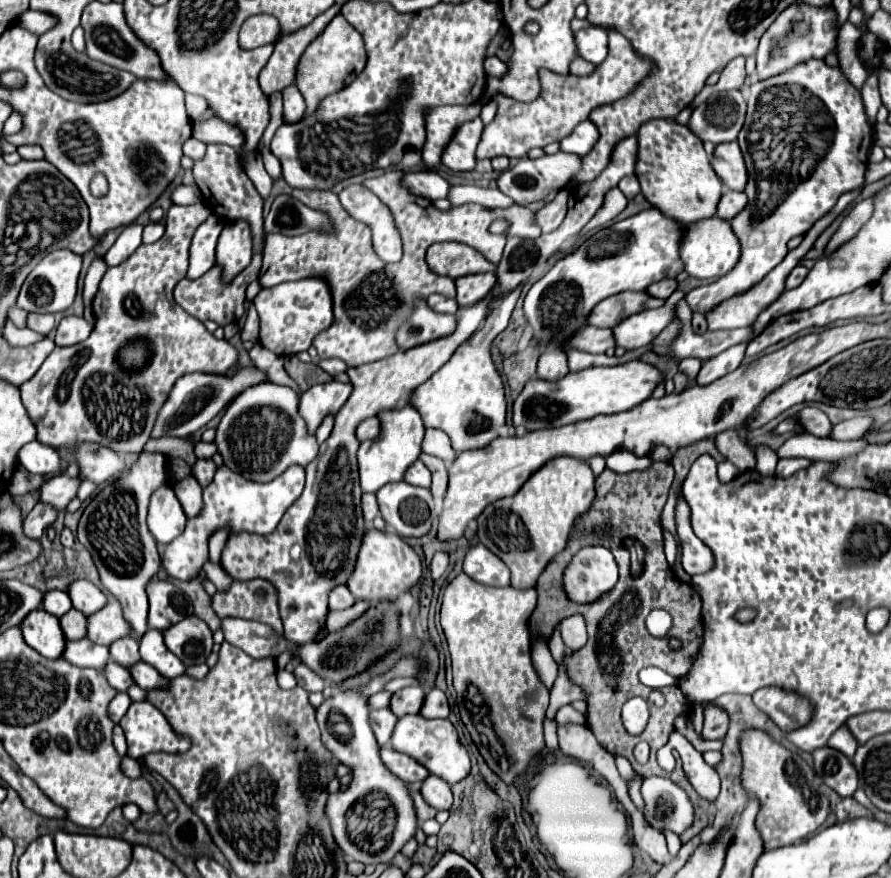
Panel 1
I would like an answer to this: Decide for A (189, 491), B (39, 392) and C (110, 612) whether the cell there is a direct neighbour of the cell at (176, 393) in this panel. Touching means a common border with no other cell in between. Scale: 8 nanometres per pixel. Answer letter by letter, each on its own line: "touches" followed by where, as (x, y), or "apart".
A: apart
B: touches (172, 387)
C: apart

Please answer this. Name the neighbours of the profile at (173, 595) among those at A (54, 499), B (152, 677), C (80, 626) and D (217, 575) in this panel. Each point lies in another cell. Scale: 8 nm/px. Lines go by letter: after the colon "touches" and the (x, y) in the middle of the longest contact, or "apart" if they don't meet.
A: apart
B: apart
C: apart
D: apart

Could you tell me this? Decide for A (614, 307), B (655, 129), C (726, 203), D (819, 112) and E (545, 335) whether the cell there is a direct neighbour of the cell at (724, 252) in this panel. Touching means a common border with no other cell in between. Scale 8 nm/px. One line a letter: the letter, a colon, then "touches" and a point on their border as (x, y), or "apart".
A: apart
B: touches (701, 220)
C: touches (723, 218)
D: touches (737, 260)
E: touches (680, 248)

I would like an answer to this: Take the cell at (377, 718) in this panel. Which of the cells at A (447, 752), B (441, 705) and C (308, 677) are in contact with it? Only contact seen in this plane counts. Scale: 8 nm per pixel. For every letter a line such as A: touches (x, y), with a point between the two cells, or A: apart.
A: touches (393, 730)
B: apart
C: apart

